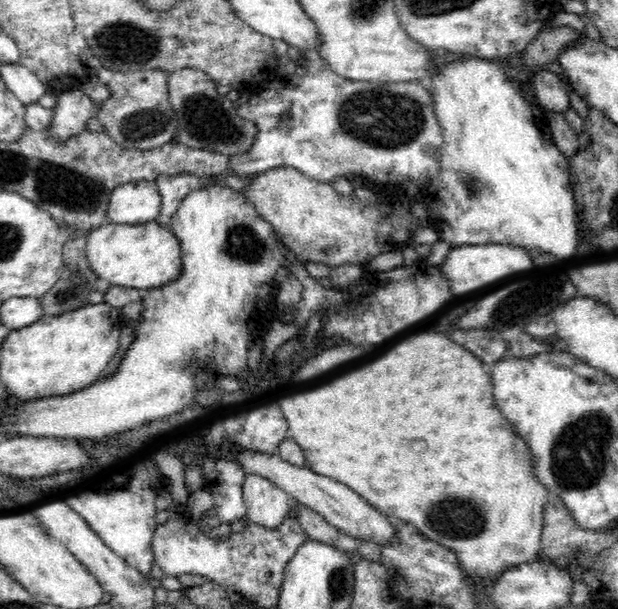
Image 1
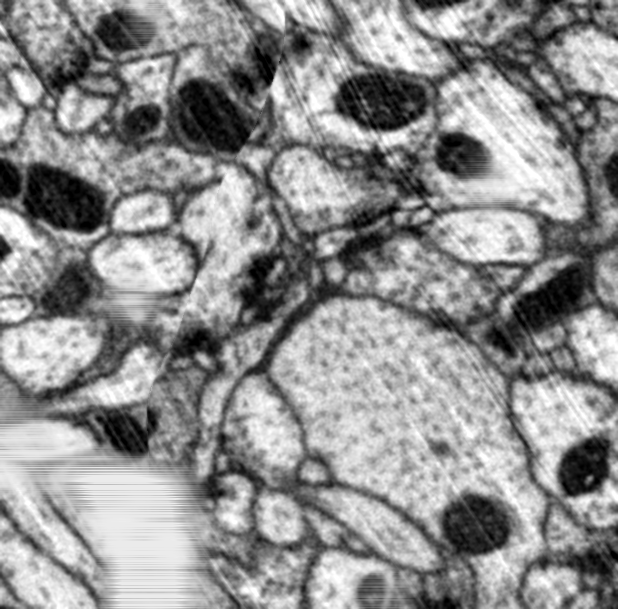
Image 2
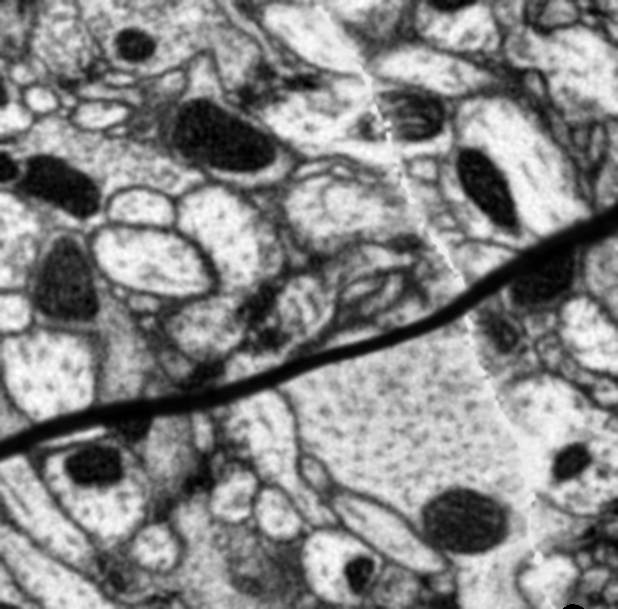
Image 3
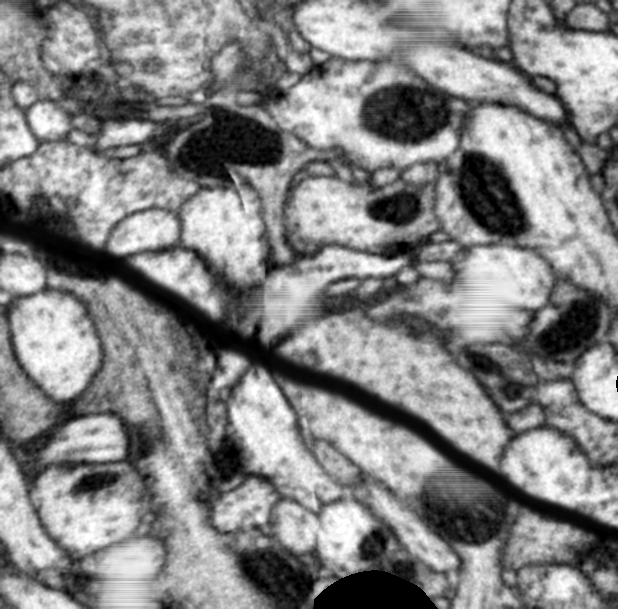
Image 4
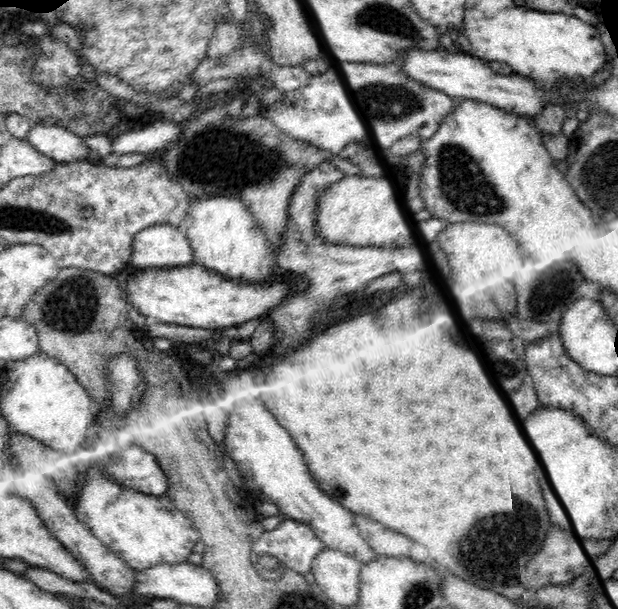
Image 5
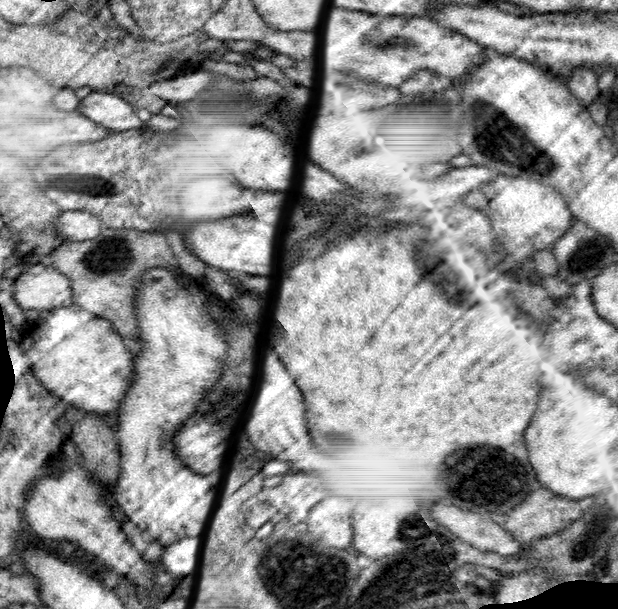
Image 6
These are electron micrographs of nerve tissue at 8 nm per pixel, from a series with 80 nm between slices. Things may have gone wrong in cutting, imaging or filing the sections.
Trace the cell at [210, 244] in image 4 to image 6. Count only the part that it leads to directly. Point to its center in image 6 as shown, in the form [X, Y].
[251, 152]

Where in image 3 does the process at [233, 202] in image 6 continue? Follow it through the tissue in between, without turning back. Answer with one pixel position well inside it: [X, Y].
[137, 207]

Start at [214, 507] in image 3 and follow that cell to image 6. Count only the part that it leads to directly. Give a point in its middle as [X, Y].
[297, 493]

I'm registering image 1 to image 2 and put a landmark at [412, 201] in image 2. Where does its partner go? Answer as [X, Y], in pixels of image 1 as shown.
[435, 235]

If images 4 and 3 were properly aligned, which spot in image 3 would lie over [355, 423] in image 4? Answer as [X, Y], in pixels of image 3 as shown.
[355, 455]

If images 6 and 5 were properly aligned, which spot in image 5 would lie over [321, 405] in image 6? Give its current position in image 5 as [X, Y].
[304, 443]

